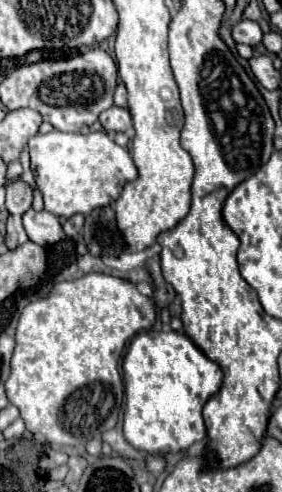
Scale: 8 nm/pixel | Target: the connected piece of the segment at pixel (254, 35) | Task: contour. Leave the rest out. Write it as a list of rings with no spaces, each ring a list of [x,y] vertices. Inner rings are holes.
[[[249,19],[239,21],[237,25],[233,25],[231,35],[233,35],[233,39],[237,43],[245,43],[245,45],[251,45],[251,47],[259,45],[261,43],[261,37],[263,37],[261,27],[255,21],[249,21]]]

